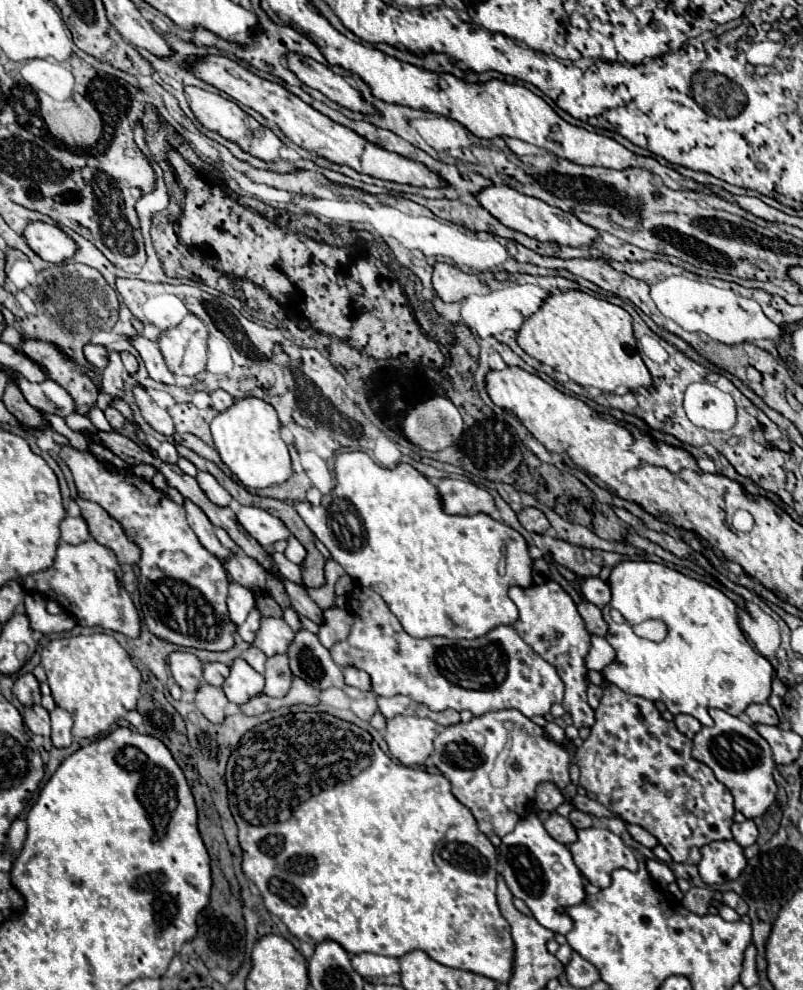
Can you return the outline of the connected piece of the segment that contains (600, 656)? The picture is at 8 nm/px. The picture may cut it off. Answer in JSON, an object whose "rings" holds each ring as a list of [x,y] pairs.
{"rings":[[[593,637],[591,649],[589,649],[587,659],[585,659],[585,667],[595,669],[595,671],[603,671],[603,667],[607,667],[613,659],[615,659],[615,651],[605,641],[605,637]]]}

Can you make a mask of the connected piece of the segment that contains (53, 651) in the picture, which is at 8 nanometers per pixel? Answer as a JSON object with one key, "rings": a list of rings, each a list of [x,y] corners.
{"rings":[[[107,633],[53,639],[41,653],[51,695],[73,715],[73,737],[95,737],[135,709],[140,697],[141,673],[133,659]]]}

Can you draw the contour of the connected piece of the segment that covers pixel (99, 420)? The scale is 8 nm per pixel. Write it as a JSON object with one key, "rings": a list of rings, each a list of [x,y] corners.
{"rings":[[[93,405],[93,407],[87,411],[87,419],[89,419],[99,431],[111,431],[111,425],[107,423],[103,411],[101,411],[97,405]]]}

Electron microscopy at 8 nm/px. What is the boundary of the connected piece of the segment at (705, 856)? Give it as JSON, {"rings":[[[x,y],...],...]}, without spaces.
{"rings":[[[713,841],[701,847],[699,875],[707,885],[733,881],[745,869],[747,859],[739,843],[731,841]]]}

